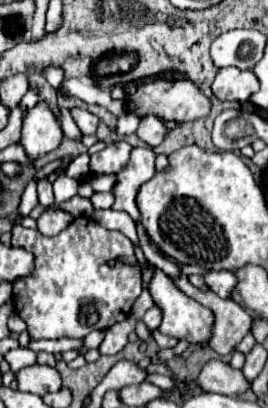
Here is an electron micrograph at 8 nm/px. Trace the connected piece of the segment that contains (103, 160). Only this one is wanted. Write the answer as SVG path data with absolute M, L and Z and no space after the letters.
M127 142L107 144L105 150L91 156L91 160L89 160L89 178L87 180L91 180L93 176L99 176L99 174L119 172L127 164L129 152L131 152L131 146Z

